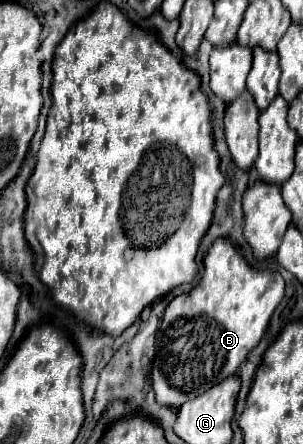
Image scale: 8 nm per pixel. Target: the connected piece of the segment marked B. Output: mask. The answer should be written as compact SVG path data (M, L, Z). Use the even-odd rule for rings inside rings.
M216 239L204 257L204 275L200 283L188 295L178 295L174 297L174 301L170 301L156 333L152 389L158 403L178 409L186 401L218 385L222 379L234 375L238 367L246 361L246 355L260 343L268 321L282 297L284 279L280 277L280 273L252 269L228 239Z

